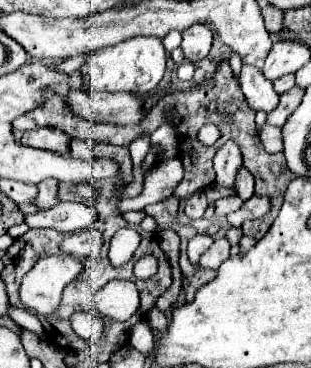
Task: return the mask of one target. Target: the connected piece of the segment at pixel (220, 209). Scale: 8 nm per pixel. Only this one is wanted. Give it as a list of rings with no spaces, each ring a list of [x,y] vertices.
[[[223,197],[215,203],[215,217],[225,217],[227,213],[241,209],[241,205],[243,201],[239,197]]]

